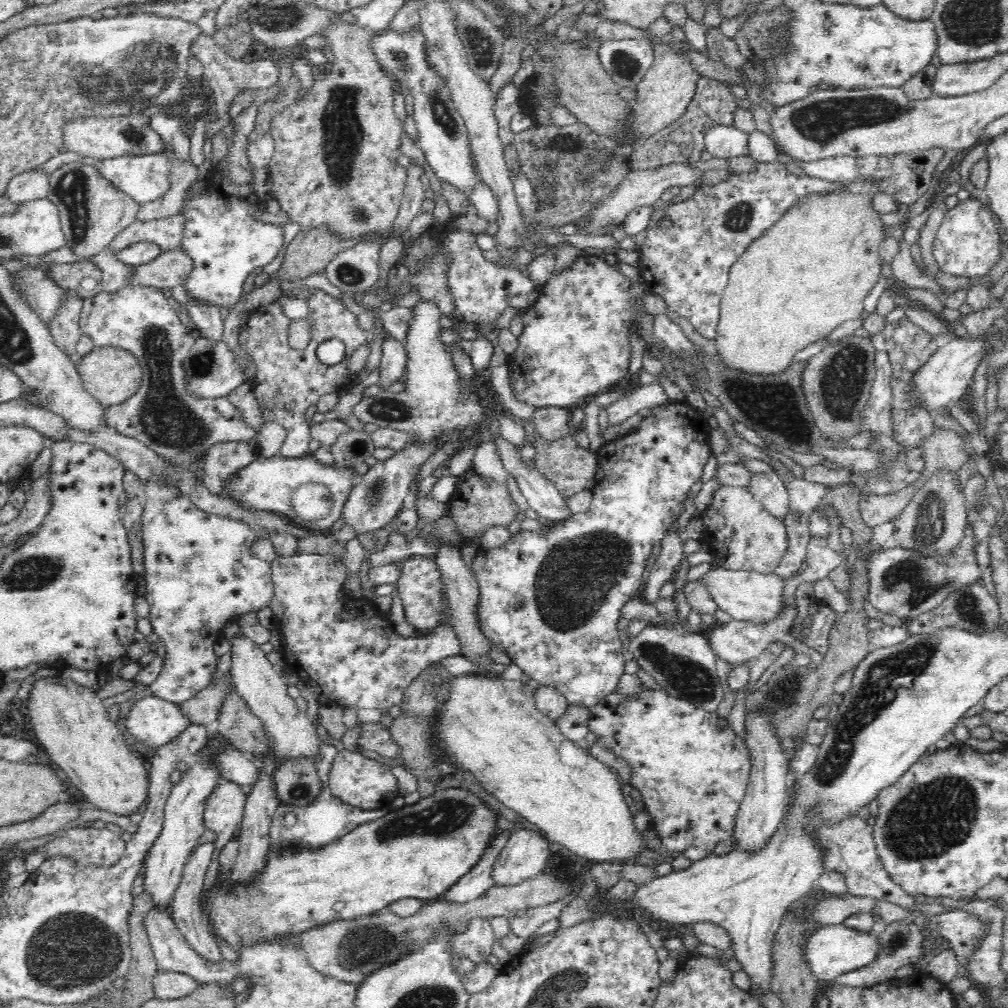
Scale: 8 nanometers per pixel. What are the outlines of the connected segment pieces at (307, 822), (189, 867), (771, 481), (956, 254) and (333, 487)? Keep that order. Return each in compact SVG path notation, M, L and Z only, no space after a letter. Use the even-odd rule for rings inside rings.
M324 742L324 744L321 745L320 758L316 760L315 765L318 778L320 778L322 784L324 784L324 790L322 790L322 794L320 794L310 806L298 808L293 805L280 804L276 809L270 828L270 849L275 848L275 850L279 850L284 844L287 844L287 846L297 846L298 849L316 850L322 848L322 846L326 846L326 844L336 842L335 840L337 838L344 836L347 832L352 832L352 830L358 828L360 824L378 820L389 813L390 807L376 810L362 810L332 796L330 788L328 788L328 776L330 767L338 752L339 750L330 744L330 742L328 742L328 744Z
M216 841L206 842L200 847L196 848L196 851L192 853L192 856L187 860L182 876L178 886L176 887L173 900L170 902L170 913L176 926L180 929L180 932L185 936L187 943L192 947L192 950L200 958L203 958L206 962L211 964L222 964L226 962L226 958L220 953L220 948L203 923L201 918L201 907L200 907L200 891L204 886L204 876L206 876L206 870L210 864L213 852L215 850Z
M774 470L754 474L750 486L745 488L754 493L756 499L778 520L783 522L790 514L791 508L785 484Z
M968 197L959 201L946 212L945 218L933 242L933 256L938 262L940 272L950 276L984 276L1002 258L1002 234L996 224L996 213L990 204L978 198Z
M312 453L300 458L288 458L280 454L271 457L258 455L254 460L244 465L244 468L238 469L233 475L230 475L225 480L223 488L225 488L227 495L241 507L282 513L287 518L292 518L301 527L314 530L317 534L325 534L342 515L343 506L346 504L348 496L350 496L356 479L357 475L352 469L337 468L335 465L324 465L317 461ZM308 482L326 485L333 500L331 511L326 516L311 521L301 519L292 504L294 490L298 486L302 486L302 484L308 484Z

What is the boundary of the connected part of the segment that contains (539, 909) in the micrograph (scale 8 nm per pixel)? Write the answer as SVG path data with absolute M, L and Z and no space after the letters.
M578 893L570 894L570 896L566 896L564 900L558 900L558 902L552 902L544 906L530 907L527 908L523 914L519 913L508 917L510 932L527 939L529 936L532 936L542 924L546 924L548 920L558 919L562 908L567 906L576 896L578 896Z

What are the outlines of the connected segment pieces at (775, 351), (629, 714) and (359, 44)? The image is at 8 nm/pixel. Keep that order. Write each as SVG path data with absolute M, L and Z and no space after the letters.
M858 176L852 184L847 184L848 188L844 192L834 192L834 194L812 194L806 199L800 200L800 204L792 206L783 218L771 229L768 230L764 237L754 240L754 243L748 246L746 252L736 260L729 274L727 287L723 290L721 298L720 318L716 327L716 346L717 356L722 360L724 367L740 374L752 374L756 376L780 376L784 374L792 364L796 354L806 346L810 346L812 342L818 342L820 338L826 338L832 330L836 330L840 324L844 324L846 320L852 320L863 317L864 298L868 296L878 278L880 270L882 270L881 258L878 256L878 245L886 236L884 234L884 223L880 221L880 214L871 207L871 194L877 190L871 187L869 182L864 182L861 176Z
M647 689L638 698L620 696L615 692L609 694L591 708L589 718L590 730L596 734L598 741L602 745L610 745L616 755L622 756L622 758L628 760L628 763L634 767L634 774L630 778L630 784L633 788L641 792L643 804L645 805L644 810L652 816L650 825L653 830L657 831L661 839L663 852L670 855L682 854L696 862L714 855L714 848L718 846L718 843L722 842L722 840L728 840L728 838L733 836L734 826L736 826L736 816L747 791L752 763L749 748L746 747L744 740L736 734L736 728L732 728L732 724L728 723L728 716L720 716L720 712L708 712L703 706L696 706L689 701L670 696L662 690Z
M338 22L322 34L328 37L328 46L334 51L334 64L329 74L316 78L312 89L304 98L300 99L298 103L290 104L280 115L274 117L270 130L276 145L273 158L268 166L272 180L270 193L279 202L281 210L286 212L290 221L296 222L302 230L310 230L310 228L324 225L329 226L335 234L340 234L344 237L344 240L382 237L390 231L395 219L398 217L405 187L404 179L406 178L406 168L398 164L398 158L401 155L399 150L400 140L404 133L404 125L394 110L394 80L385 74L376 59L373 58L369 38L374 32L370 32L367 28L360 28L355 24Z

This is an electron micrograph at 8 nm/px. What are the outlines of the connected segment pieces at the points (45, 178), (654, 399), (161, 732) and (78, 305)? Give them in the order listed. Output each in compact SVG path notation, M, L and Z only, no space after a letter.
M32 169L13 176L9 180L7 190L10 199L25 203L46 198L50 190L50 175L48 171L36 172L36 169Z
M660 381L652 384L641 385L635 390L627 392L622 398L606 407L609 425L624 423L628 418L638 413L642 408L650 408L670 402L670 398L664 393Z
M153 695L136 701L124 720L126 732L153 749L174 742L192 723L178 703Z
M68 289L68 300L60 306L60 312L50 322L49 331L54 344L67 355L77 352L77 344L82 334L79 329L83 298Z

